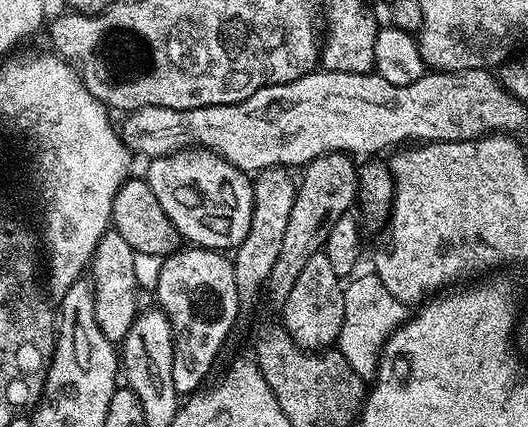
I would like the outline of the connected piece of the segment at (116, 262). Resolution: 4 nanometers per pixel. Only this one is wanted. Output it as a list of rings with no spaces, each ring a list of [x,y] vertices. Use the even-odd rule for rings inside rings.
[[[110,230],[103,234],[91,261],[95,318],[99,322],[99,330],[103,330],[103,334],[115,346],[120,345],[121,341],[127,338],[139,311],[139,305],[137,305],[139,289],[135,278],[137,258],[135,249],[127,246],[123,234]]]

